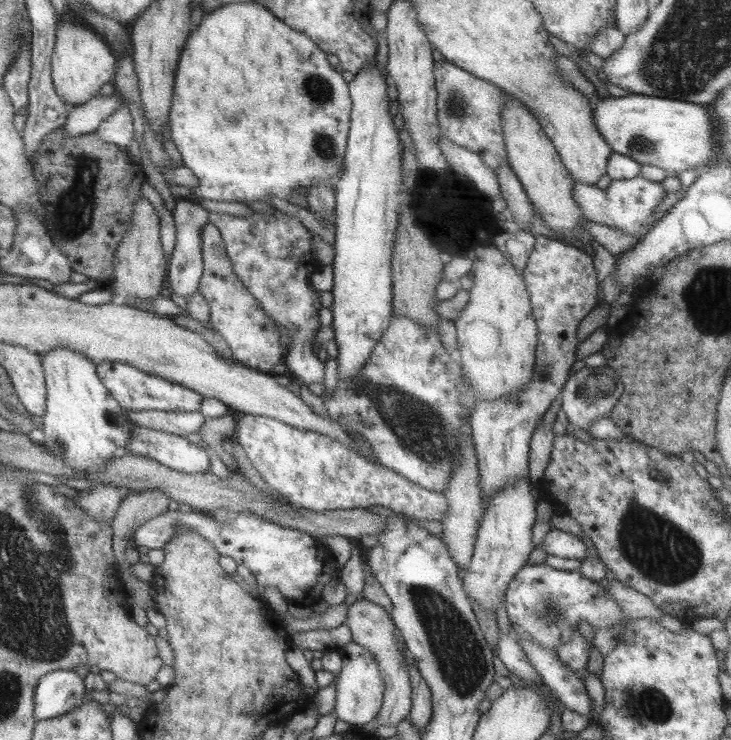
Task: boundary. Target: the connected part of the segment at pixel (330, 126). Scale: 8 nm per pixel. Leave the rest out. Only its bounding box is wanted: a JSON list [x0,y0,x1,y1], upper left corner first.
[169,2,353,207]

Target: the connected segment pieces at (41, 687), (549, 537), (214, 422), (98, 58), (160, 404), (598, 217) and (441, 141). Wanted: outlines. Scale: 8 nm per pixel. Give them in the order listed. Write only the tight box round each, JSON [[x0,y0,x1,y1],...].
[[34,670,87,720],[543,527,589,561],[199,411,238,472],[51,15,117,107],[97,362,203,412],[573,175,669,239],[437,135,503,199]]

